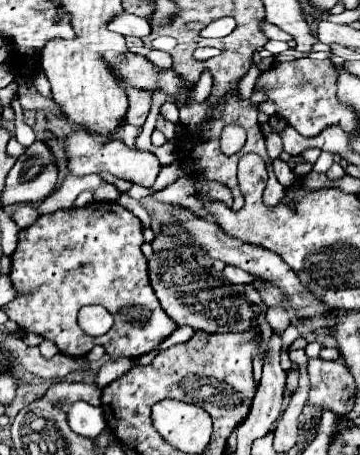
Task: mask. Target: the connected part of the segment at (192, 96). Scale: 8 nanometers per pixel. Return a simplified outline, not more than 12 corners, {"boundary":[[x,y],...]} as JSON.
{"boundary":[[203,70],[191,86],[187,102],[205,102],[211,96],[213,76]]}

